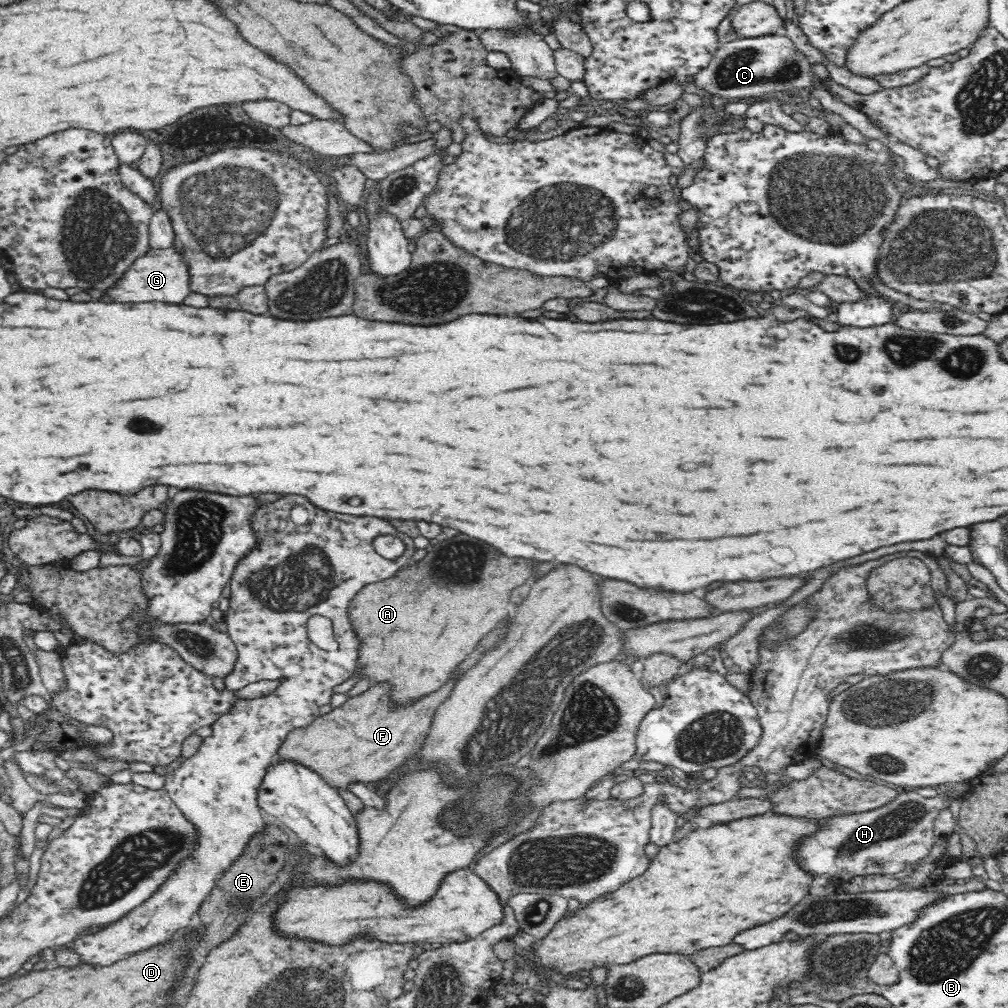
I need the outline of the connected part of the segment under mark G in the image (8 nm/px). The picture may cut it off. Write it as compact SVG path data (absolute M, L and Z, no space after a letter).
M178 245L154 248L132 263L132 267L118 284L120 288L116 288L116 292L110 292L110 296L116 302L182 302L190 294L190 280L189 263Z

